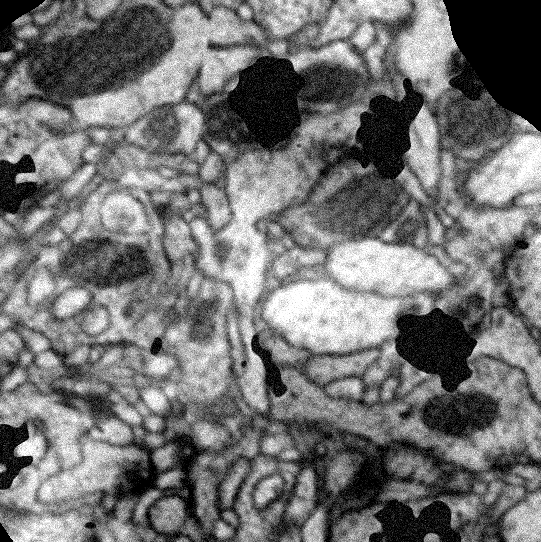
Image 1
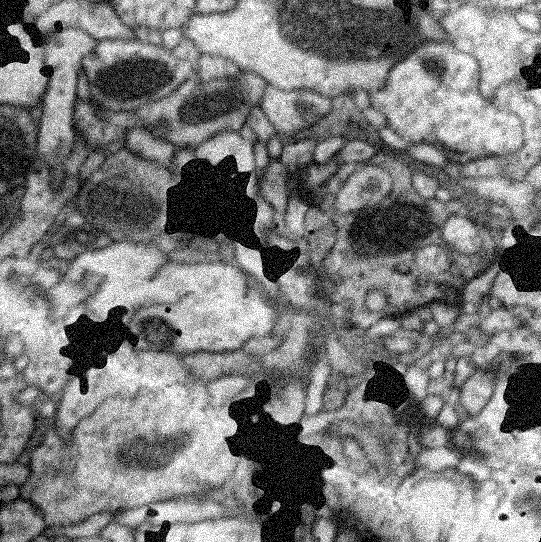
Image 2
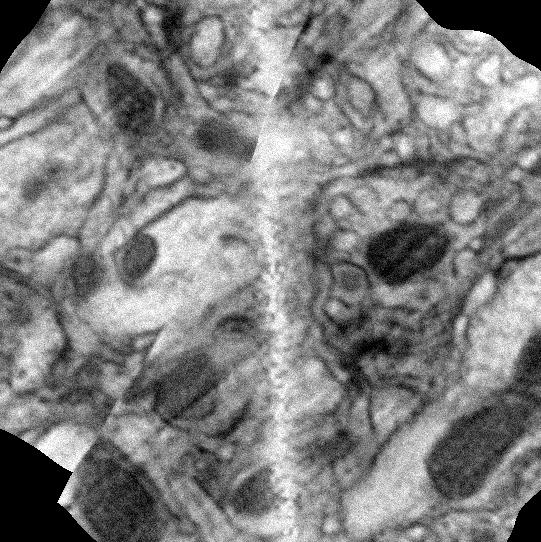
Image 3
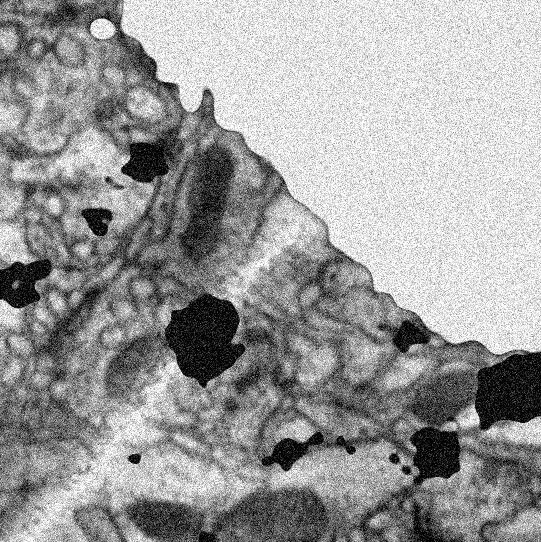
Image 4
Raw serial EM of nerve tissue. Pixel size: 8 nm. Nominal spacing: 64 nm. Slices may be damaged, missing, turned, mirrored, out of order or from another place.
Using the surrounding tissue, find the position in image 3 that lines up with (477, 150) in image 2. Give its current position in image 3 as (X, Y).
(527, 264)

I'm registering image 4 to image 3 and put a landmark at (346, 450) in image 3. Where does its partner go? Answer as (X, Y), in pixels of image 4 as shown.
(347, 417)

